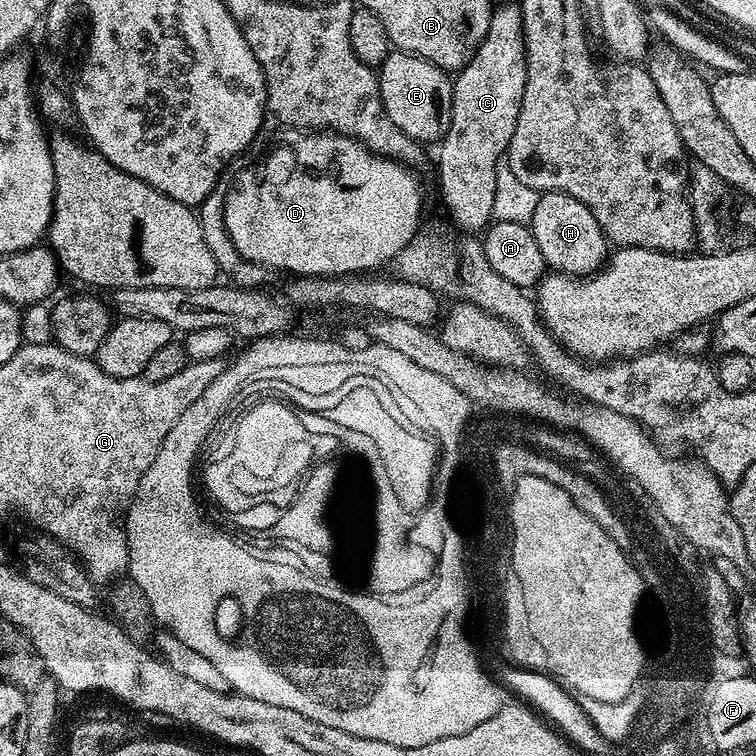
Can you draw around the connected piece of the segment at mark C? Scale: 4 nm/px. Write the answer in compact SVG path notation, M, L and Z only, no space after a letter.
M500 3L493 7L492 17L490 18L490 26L486 30L486 38L482 38L482 42L478 46L478 50L474 50L474 54L470 58L470 62L466 62L466 66L455 73L452 80L452 109L450 110L450 126L446 130L444 139L439 141L440 148L440 196L444 199L444 208L448 211L448 216L461 229L464 234L476 234L481 230L487 229L492 220L492 210L494 208L494 182L496 181L496 167L502 163L502 157L507 153L510 138L514 138L514 126L518 126L518 110L522 110L522 94L526 90L526 42L524 41L524 27L522 26L522 10L519 3L512 4Z

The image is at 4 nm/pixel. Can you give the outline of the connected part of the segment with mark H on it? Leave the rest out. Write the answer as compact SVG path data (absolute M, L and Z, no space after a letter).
M545 192L540 197L531 222L534 242L542 250L545 265L553 273L565 276L586 276L603 265L610 255L610 242L598 226L594 214L578 198L565 192Z

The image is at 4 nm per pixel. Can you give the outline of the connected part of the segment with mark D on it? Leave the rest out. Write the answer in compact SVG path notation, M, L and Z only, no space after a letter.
M288 130L283 133L284 144L280 144L261 164L244 168L236 181L224 192L224 225L230 234L230 242L250 262L265 264L277 273L288 272L292 276L351 276L368 274L380 270L384 263L395 261L402 249L421 231L420 224L420 180L409 165L389 160L387 156L375 156L367 146L351 136L342 136L331 130Z

